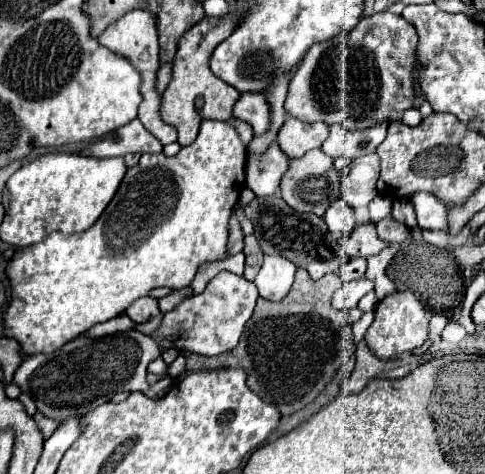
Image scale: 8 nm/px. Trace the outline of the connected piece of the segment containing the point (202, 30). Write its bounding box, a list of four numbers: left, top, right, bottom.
[161,17,239,145]

